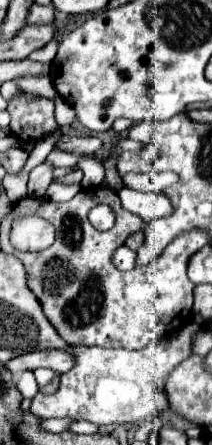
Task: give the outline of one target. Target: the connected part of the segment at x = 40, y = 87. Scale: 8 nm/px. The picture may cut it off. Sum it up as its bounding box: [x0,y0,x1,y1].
[16,77,60,99]

